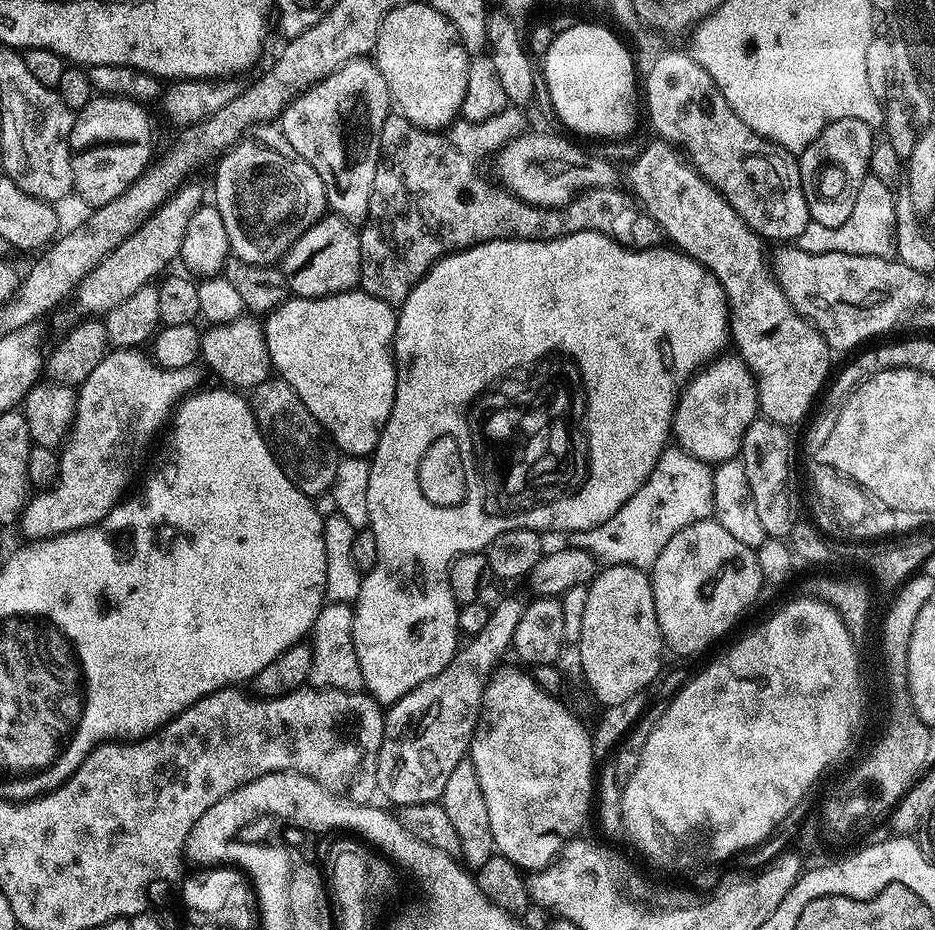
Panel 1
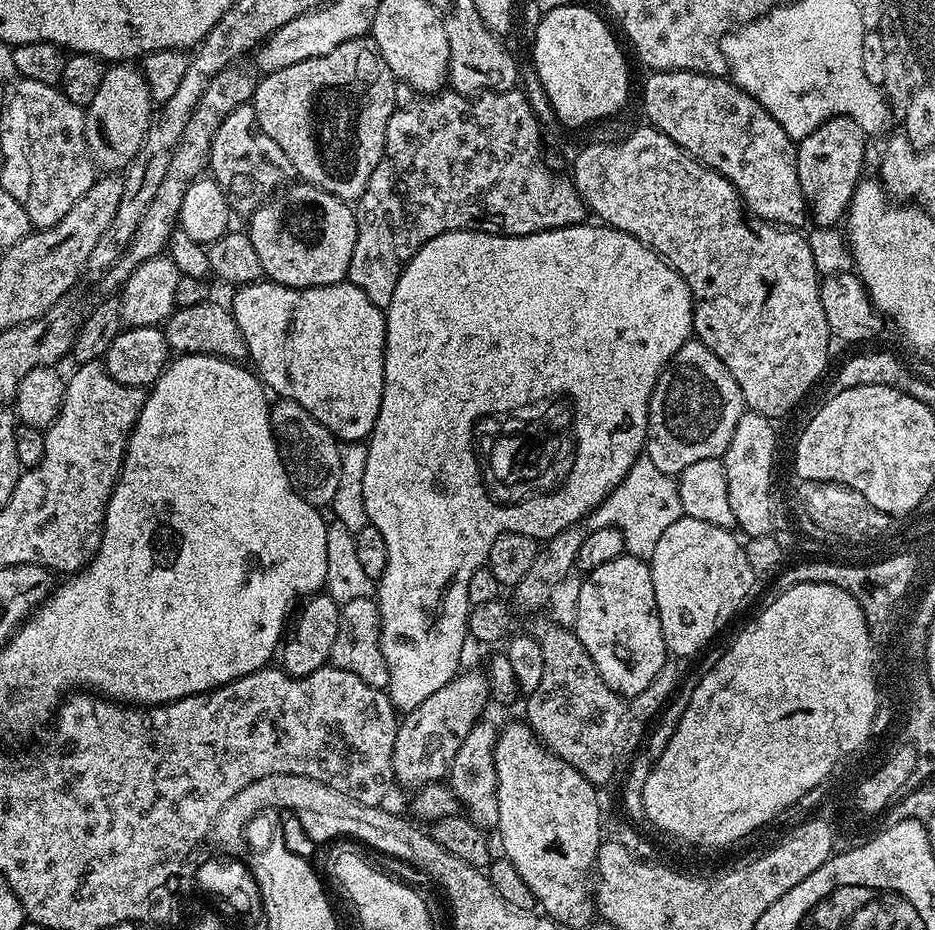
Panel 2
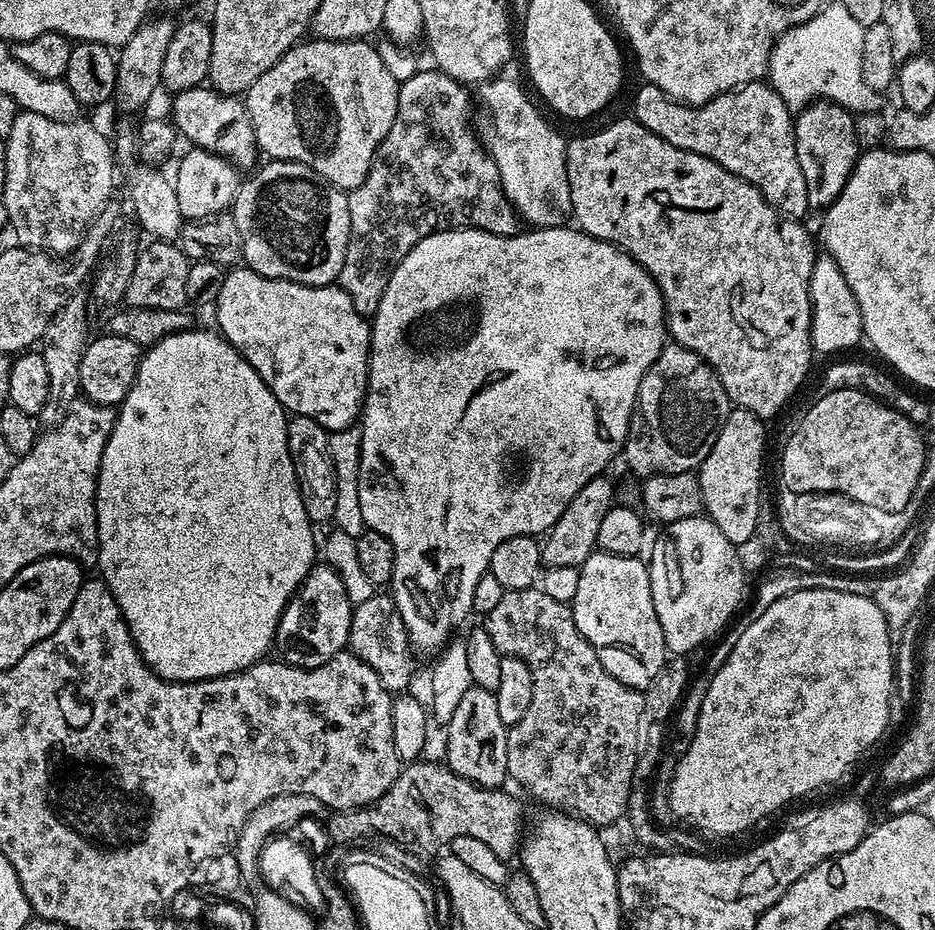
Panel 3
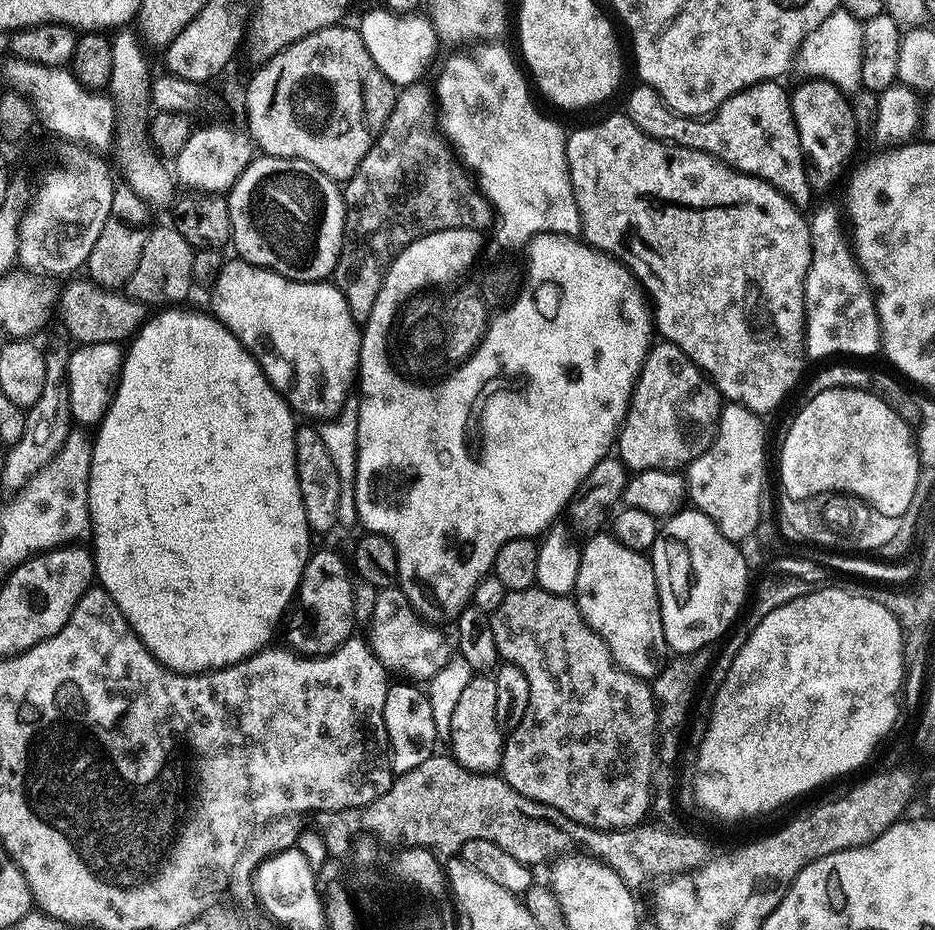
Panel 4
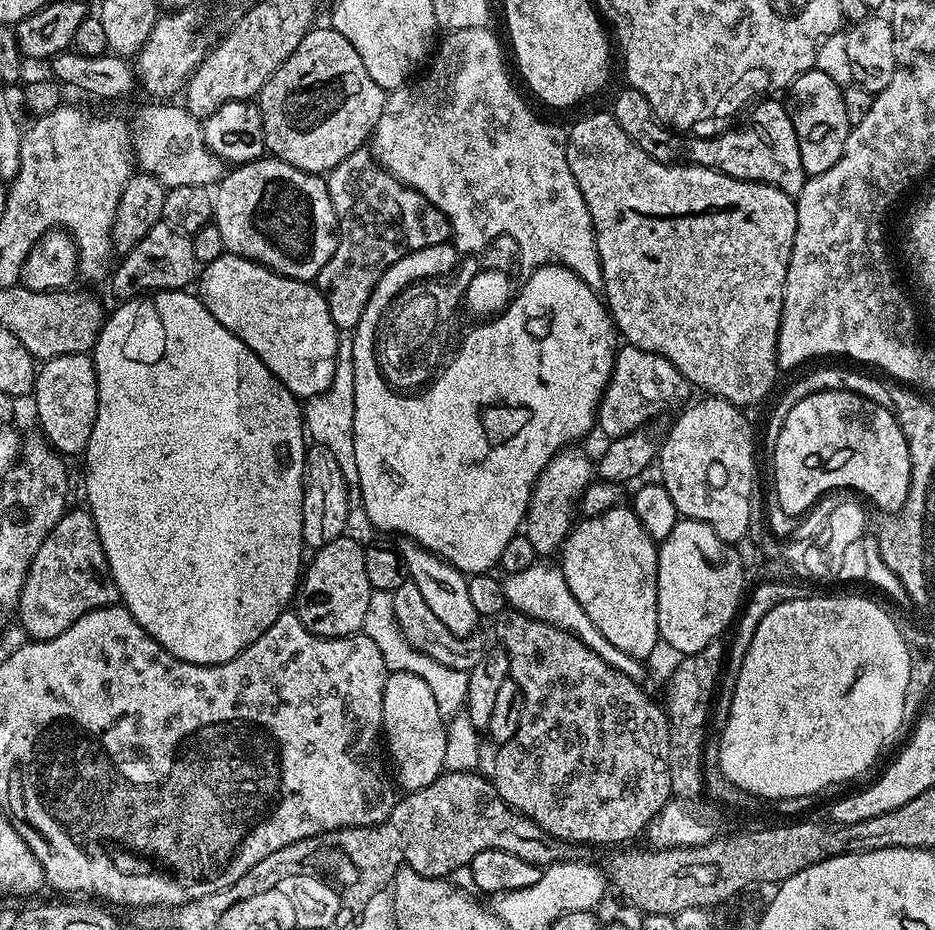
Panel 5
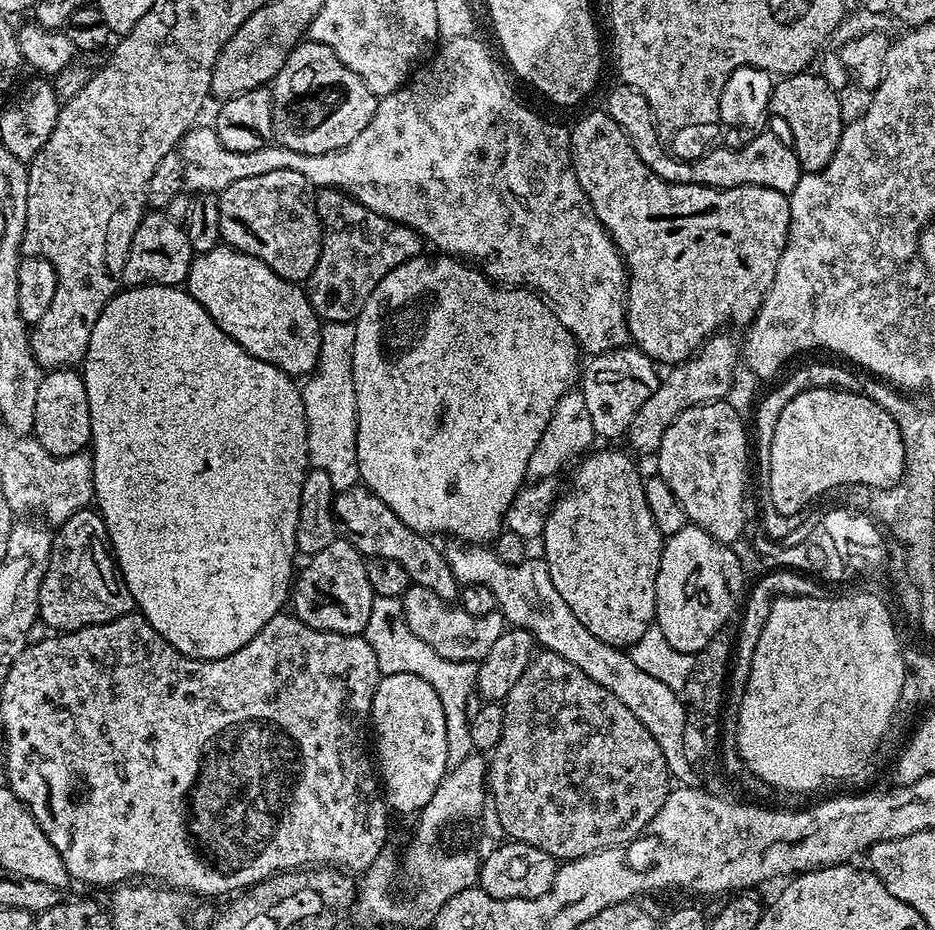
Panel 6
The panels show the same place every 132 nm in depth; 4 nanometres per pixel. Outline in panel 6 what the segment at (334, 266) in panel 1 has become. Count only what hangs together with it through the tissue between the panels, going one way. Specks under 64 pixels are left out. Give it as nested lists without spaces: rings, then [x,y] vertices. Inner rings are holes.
[[[270,170],[258,178],[234,182],[220,198],[220,234],[223,243],[258,258],[284,280],[307,281],[320,257],[322,229],[316,213],[313,185],[294,170]]]

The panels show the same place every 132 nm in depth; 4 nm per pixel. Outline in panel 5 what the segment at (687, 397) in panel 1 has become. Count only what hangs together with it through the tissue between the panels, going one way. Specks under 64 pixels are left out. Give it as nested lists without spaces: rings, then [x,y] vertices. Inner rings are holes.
[[[624,346],[615,353],[611,365],[611,375],[603,385],[598,409],[598,428],[605,432],[605,437],[615,438],[628,432],[635,432],[645,427],[647,420],[660,416],[671,404],[689,399],[690,385],[677,368],[656,352],[647,352],[641,348]]]

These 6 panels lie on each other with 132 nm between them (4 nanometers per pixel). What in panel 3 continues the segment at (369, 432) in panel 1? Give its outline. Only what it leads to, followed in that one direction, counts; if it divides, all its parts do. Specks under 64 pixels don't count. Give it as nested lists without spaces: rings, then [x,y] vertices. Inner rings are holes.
[[[236,266],[225,275],[222,290],[218,290],[214,311],[216,311],[217,324],[215,327],[218,329],[219,335],[223,336],[239,352],[242,359],[250,362],[250,366],[254,366],[254,370],[260,375],[262,382],[266,382],[266,386],[272,391],[276,401],[292,416],[314,418],[314,422],[327,428],[329,433],[337,432],[343,428],[351,428],[361,419],[364,402],[368,395],[368,350],[372,346],[372,329],[366,317],[358,314],[358,310],[354,310],[354,302],[350,302],[350,298],[340,287],[311,288],[289,280],[266,278],[247,266]]]

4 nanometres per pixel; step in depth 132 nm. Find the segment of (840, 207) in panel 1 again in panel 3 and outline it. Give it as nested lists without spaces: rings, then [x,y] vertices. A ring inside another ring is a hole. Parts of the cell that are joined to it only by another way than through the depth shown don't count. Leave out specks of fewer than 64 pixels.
[[[813,100],[794,116],[798,166],[806,178],[806,198],[809,209],[827,210],[842,194],[856,165],[858,149],[854,134],[854,116],[832,100]]]

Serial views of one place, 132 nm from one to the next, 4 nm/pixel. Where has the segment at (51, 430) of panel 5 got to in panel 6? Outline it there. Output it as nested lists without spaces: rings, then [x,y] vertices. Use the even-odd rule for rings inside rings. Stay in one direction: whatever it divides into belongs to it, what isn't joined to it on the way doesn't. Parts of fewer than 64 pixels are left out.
[[[54,368],[41,375],[31,435],[52,456],[69,456],[85,451],[91,445],[90,402],[86,398],[81,373],[76,373],[72,368]]]

